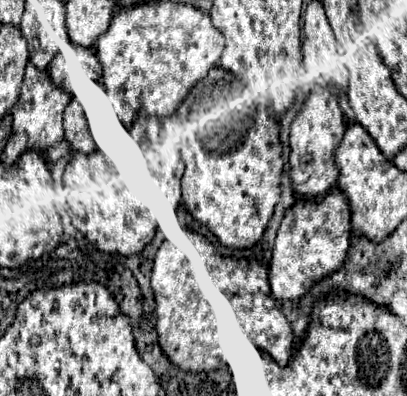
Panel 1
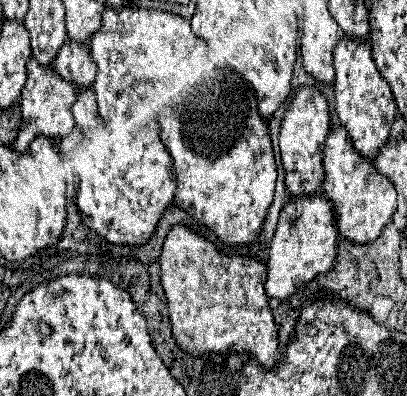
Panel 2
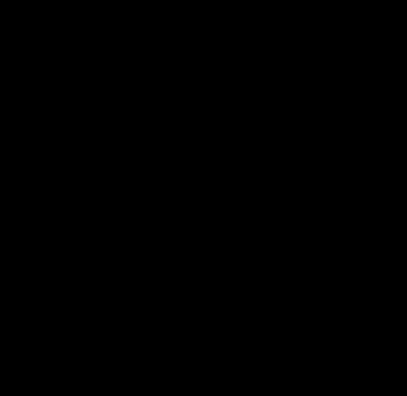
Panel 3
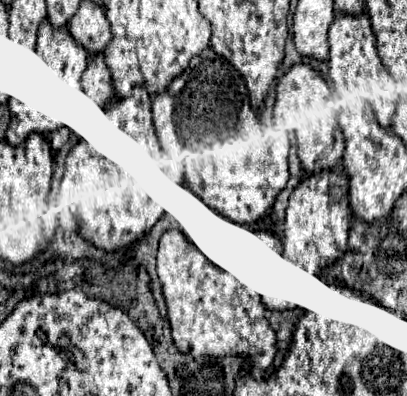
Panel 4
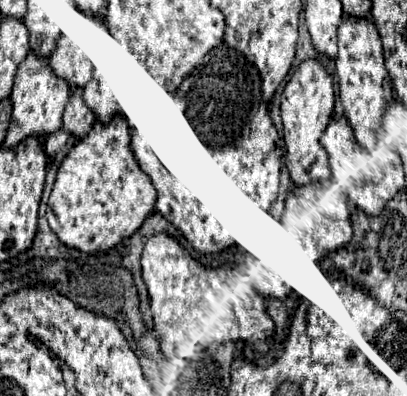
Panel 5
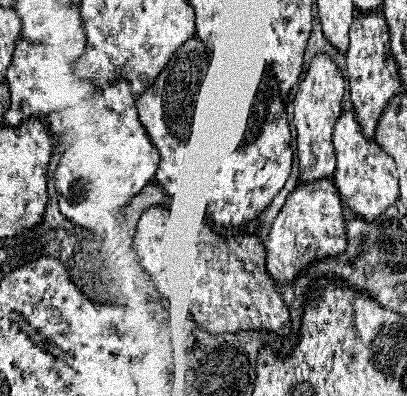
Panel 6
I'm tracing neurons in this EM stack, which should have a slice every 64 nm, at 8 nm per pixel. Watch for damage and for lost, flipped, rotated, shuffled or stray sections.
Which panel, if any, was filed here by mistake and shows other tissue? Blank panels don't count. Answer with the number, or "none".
none

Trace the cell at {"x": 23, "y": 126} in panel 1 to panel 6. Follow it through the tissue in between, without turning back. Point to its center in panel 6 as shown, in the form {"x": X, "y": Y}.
{"x": 37, "y": 82}

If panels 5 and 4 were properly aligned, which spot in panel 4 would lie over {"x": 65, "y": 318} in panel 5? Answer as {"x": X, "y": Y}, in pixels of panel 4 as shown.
{"x": 79, "y": 314}

